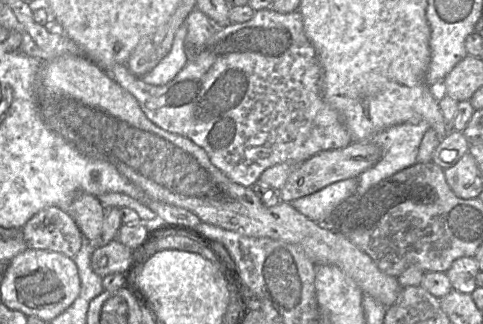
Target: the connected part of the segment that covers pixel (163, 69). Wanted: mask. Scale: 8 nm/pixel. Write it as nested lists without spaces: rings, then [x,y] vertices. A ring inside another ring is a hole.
[[[184,21],[177,30],[169,53],[141,79],[146,84],[162,86],[171,81],[187,63],[184,40],[187,35],[187,24]]]

